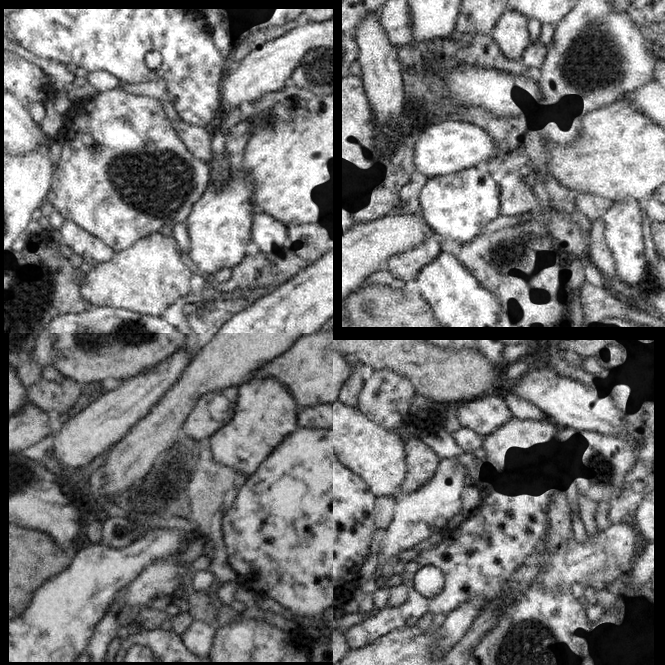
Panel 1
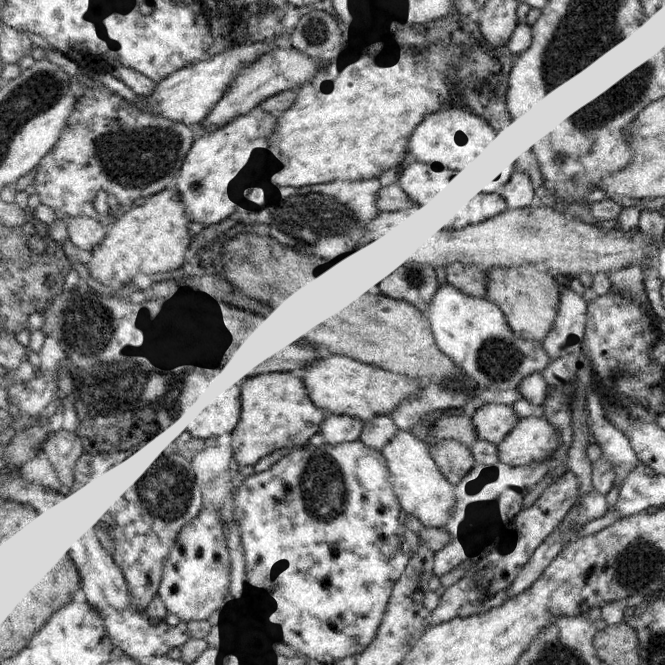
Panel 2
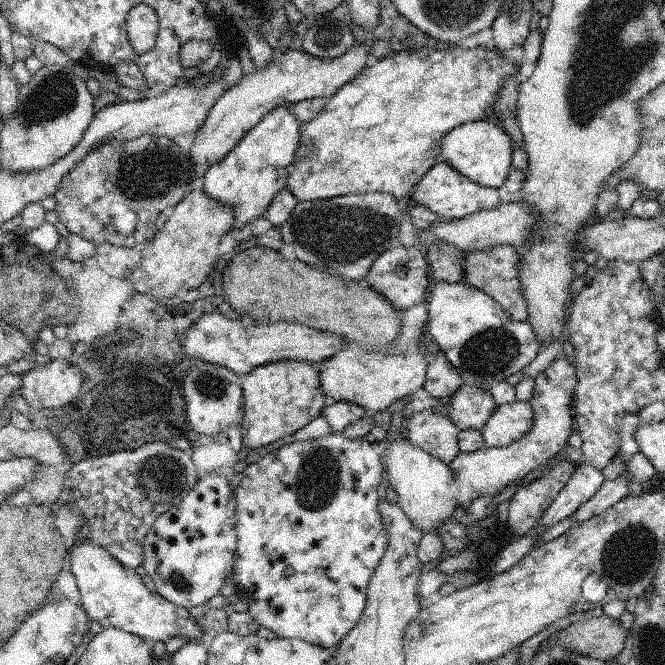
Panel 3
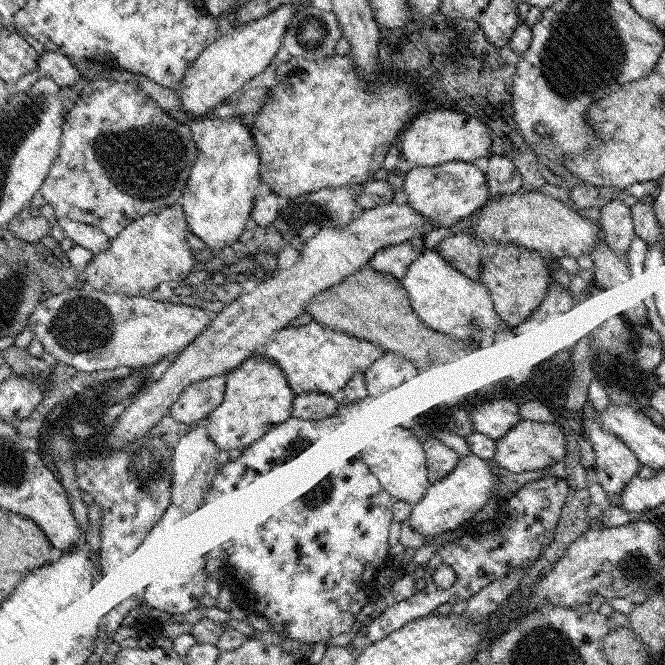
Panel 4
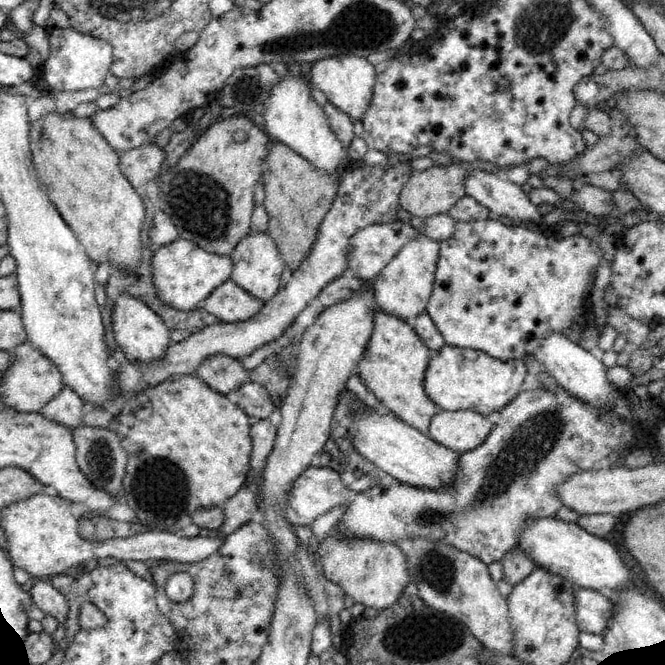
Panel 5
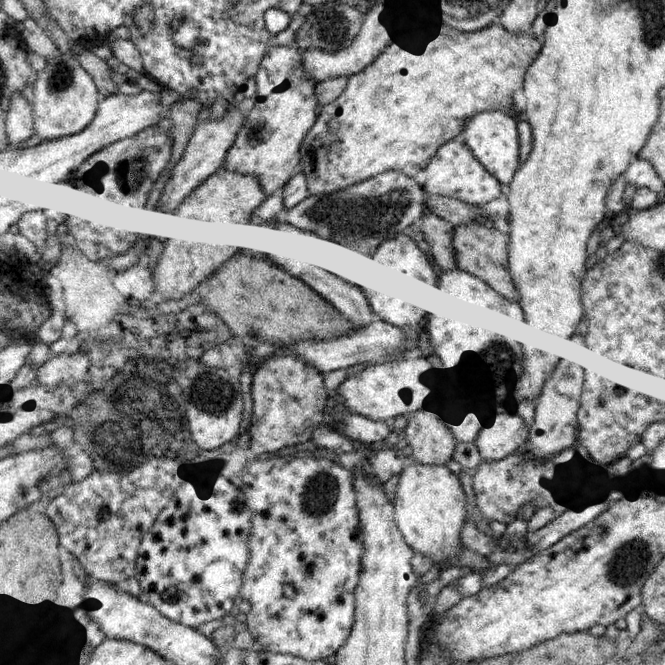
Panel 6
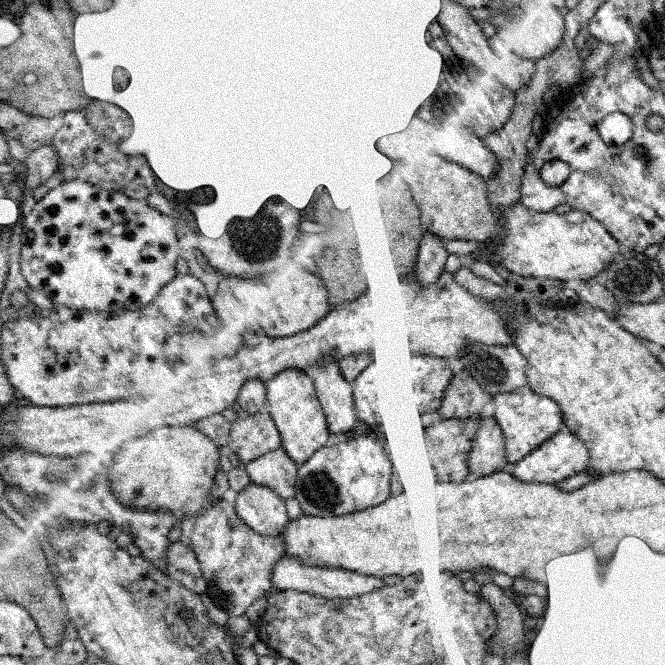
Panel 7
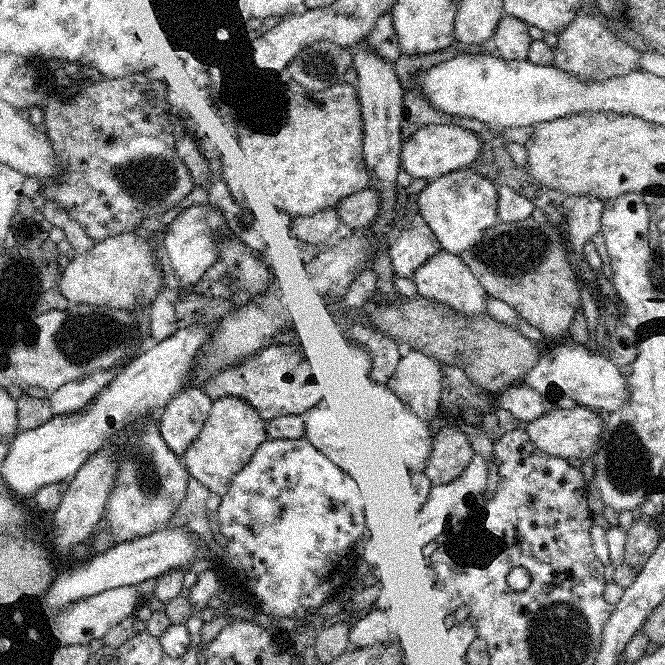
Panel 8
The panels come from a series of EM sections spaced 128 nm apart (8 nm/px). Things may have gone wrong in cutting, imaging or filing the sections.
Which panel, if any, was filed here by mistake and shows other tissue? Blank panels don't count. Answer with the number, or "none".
none

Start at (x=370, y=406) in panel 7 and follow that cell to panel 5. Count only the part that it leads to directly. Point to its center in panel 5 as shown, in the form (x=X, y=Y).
(x=229, y=301)

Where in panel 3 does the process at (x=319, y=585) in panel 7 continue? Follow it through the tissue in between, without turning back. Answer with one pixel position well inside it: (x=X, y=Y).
(x=487, y=472)

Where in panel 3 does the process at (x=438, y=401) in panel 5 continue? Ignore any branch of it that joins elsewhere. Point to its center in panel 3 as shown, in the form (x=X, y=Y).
(x=282, y=396)

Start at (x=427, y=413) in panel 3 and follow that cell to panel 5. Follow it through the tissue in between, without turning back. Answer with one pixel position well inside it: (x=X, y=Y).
(x=433, y=190)

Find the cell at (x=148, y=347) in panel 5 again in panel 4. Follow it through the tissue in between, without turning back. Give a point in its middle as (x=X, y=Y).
(x=436, y=137)

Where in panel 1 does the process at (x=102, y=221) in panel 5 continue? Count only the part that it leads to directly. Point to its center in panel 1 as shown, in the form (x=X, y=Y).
(x=623, y=153)

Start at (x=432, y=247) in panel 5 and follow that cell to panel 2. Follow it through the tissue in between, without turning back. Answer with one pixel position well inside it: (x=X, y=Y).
(x=419, y=482)

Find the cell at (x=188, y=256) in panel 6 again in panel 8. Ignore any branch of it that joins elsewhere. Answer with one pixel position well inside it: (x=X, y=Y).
(x=118, y=273)

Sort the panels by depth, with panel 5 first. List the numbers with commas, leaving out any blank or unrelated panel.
5, 8, 1, 4, 2, 3, 6, 7

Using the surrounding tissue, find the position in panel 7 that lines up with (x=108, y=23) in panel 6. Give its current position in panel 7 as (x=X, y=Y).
(x=607, y=51)

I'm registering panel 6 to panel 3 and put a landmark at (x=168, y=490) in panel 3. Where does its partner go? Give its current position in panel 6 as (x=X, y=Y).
(x=164, y=503)

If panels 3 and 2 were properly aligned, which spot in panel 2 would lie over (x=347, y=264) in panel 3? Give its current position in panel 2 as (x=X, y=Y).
(x=333, y=248)

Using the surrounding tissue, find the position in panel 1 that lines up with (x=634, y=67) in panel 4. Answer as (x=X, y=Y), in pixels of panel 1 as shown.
(x=651, y=76)

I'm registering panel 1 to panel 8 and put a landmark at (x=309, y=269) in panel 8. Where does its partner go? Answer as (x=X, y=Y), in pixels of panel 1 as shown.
(x=302, y=282)

